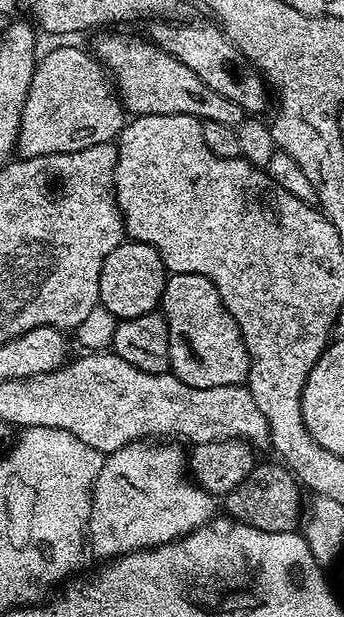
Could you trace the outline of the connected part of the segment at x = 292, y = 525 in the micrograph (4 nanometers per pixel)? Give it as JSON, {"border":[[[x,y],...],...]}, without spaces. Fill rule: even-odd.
{"border":[[[256,463],[255,468],[249,474],[249,478],[245,478],[245,482],[241,482],[241,486],[237,486],[233,491],[227,493],[225,497],[226,515],[243,524],[251,524],[257,530],[293,532],[300,527],[305,516],[304,493],[293,473],[283,467],[282,463],[274,463]]]}

